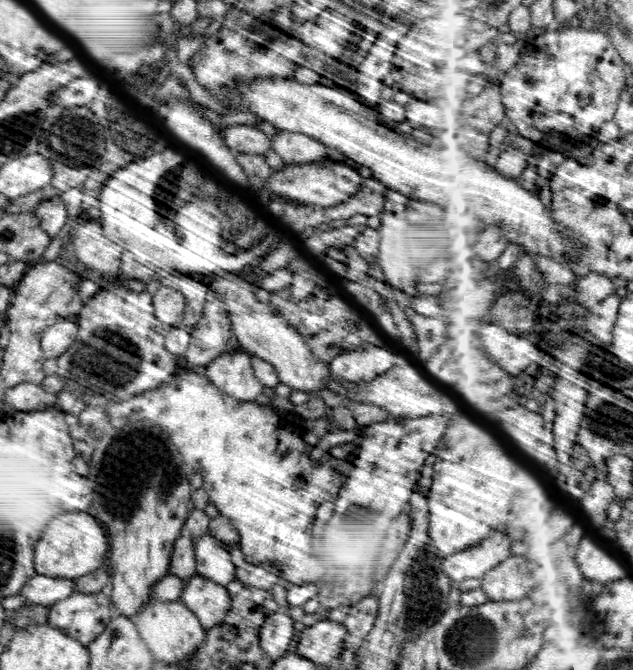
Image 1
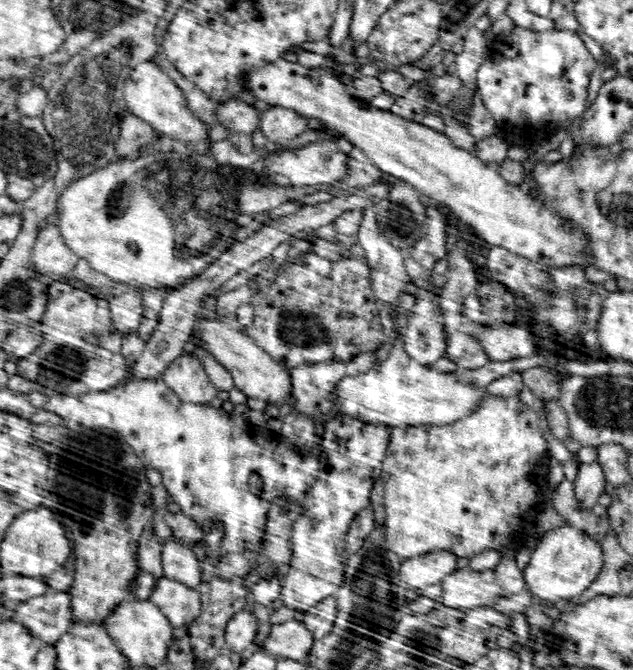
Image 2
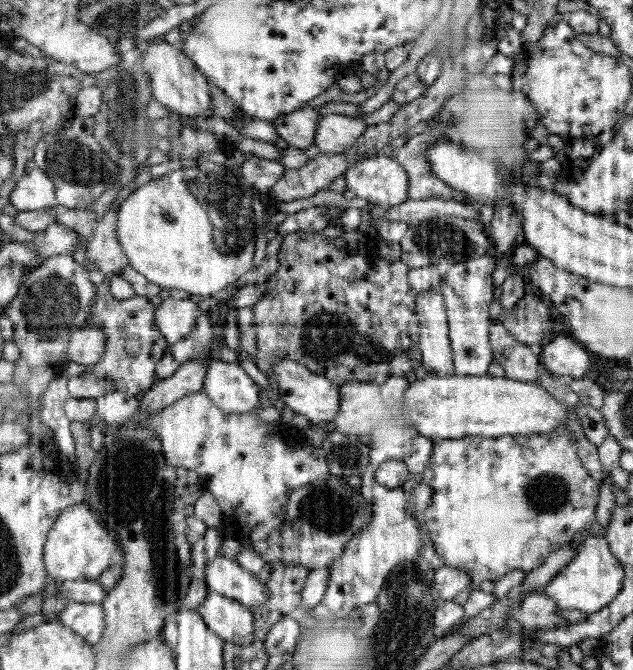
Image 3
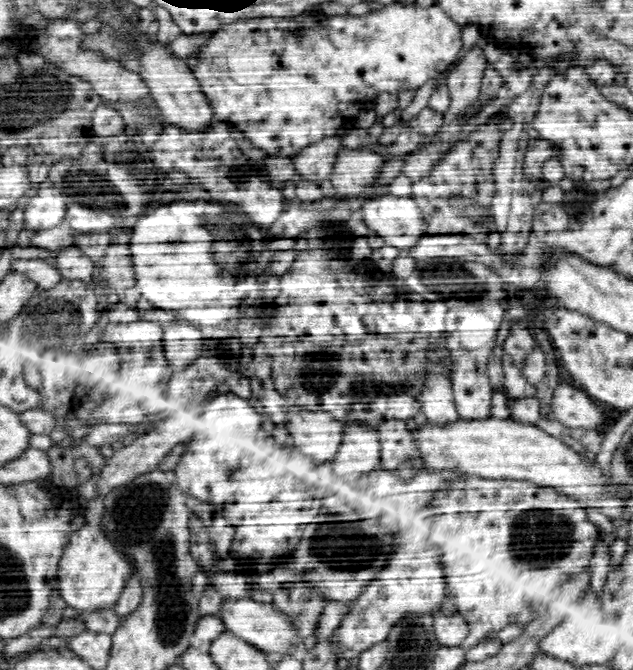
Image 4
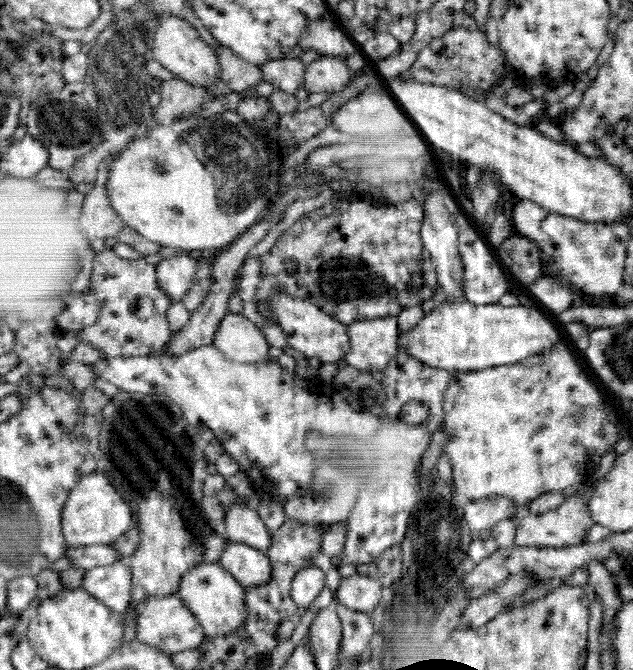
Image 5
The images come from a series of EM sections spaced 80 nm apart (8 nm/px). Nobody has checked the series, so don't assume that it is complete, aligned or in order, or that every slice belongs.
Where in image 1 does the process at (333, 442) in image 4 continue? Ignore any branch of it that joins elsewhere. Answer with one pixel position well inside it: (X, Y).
(261, 333)

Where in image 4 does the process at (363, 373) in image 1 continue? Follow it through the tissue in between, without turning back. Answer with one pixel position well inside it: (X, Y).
(361, 452)

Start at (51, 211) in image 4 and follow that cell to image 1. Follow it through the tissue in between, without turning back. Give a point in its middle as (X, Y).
(20, 176)

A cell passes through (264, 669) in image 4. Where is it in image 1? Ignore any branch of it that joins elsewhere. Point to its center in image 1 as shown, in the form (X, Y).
(211, 602)

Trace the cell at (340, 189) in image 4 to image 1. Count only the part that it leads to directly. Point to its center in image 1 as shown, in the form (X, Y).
(295, 148)

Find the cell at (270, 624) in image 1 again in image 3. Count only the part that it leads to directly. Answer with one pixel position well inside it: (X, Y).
(284, 636)

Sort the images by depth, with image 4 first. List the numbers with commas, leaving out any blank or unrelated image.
4, 3, 5, 2, 1

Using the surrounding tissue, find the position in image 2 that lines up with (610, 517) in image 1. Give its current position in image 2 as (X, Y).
(594, 499)

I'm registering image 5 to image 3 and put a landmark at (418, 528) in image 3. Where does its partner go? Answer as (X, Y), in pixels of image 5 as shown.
(444, 466)

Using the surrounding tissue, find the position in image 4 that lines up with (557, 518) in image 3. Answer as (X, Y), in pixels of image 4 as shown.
(548, 560)

